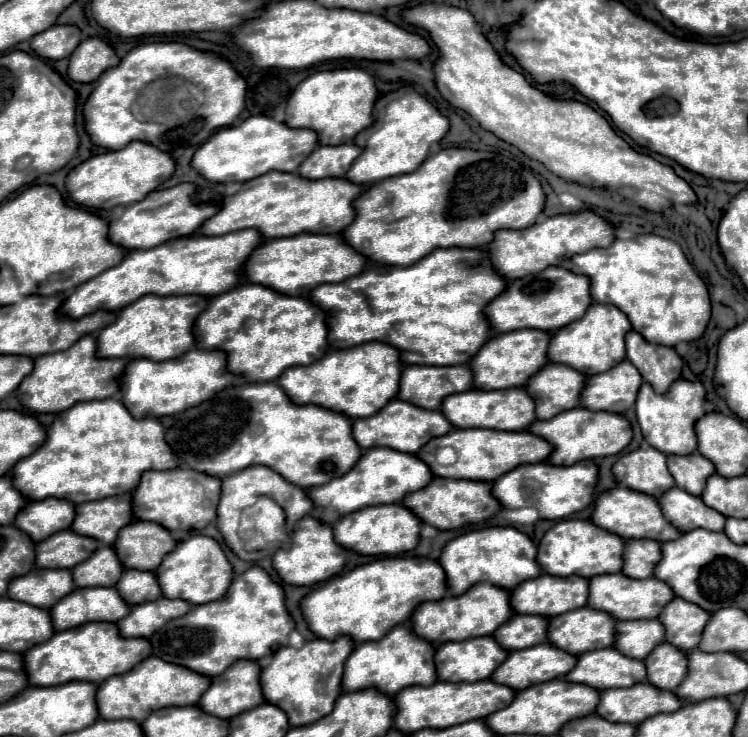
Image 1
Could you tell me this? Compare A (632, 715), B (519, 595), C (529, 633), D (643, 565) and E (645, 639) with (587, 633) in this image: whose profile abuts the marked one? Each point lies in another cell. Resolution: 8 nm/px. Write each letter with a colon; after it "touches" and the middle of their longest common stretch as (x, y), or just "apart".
A: apart
B: touches (565, 612)
C: touches (544, 630)
D: apart
E: touches (614, 633)

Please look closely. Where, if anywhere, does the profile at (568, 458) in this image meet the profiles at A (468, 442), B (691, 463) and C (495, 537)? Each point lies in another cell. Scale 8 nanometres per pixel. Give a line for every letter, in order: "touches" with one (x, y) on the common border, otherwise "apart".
A: touches (544, 439)
B: apart
C: apart

